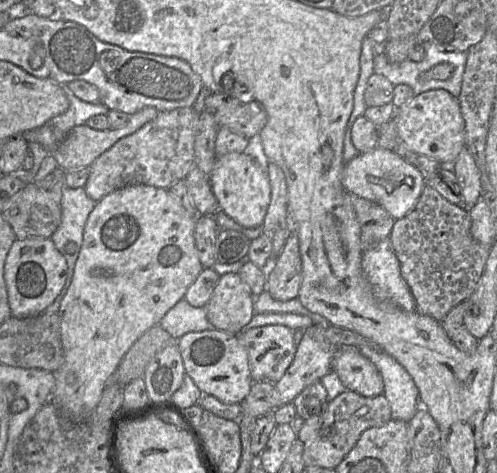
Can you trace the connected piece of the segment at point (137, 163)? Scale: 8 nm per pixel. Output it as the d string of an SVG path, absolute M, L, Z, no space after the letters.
M194 107L158 112L151 121L144 124L140 129L120 138L89 166L89 177L84 186L87 195L97 202L111 192L126 186L145 184L170 188L180 179L185 179L194 166L194 143L198 131L198 123L199 113Z

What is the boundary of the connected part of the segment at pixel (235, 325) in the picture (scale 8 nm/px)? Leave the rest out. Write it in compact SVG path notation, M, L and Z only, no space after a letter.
M237 272L220 275L204 305L212 328L239 335L254 314L254 296Z

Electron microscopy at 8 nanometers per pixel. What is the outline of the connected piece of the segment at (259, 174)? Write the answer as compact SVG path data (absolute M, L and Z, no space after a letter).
M244 152L228 153L216 157L209 180L219 210L243 228L253 228L263 224L271 199L267 166L262 166L254 156Z

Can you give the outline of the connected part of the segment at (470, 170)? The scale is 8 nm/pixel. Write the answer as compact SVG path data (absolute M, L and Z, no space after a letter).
M464 146L452 165L442 165L442 166L450 166L451 169L453 170L462 191L464 199L464 207L470 211L474 207L476 202L481 198L480 171L476 166L472 155L468 151L468 149Z

